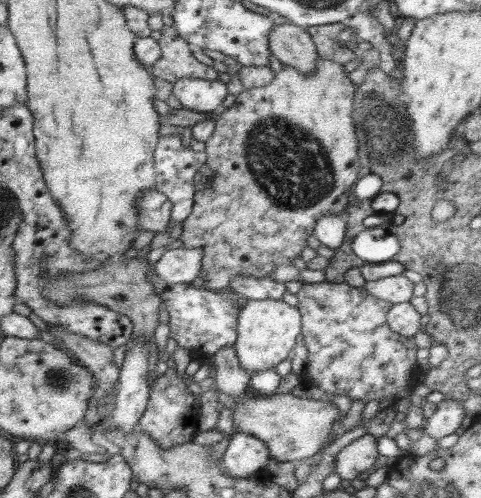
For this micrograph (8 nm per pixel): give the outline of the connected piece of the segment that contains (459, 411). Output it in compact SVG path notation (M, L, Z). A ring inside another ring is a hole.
M444 398L437 405L437 410L433 415L425 419L425 426L421 432L424 432L438 441L448 434L458 433L462 430L462 420L464 420L464 408L460 406L460 402Z

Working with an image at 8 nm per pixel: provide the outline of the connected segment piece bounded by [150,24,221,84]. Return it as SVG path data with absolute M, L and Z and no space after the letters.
M166 24L161 32L161 38L157 40L160 45L161 56L157 63L150 68L153 77L166 79L172 84L184 77L204 80L216 80L219 78L221 72L194 58L189 42L176 32L174 26Z

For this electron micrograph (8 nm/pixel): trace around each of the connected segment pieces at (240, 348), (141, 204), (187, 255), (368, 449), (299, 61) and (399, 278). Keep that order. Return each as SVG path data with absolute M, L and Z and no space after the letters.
M248 300L246 307L239 312L237 321L236 333L238 333L238 336L234 344L234 349L236 349L239 363L251 377L256 372L264 372L264 370L270 370L270 368L273 369L282 360L288 358L288 354L290 354L290 350L293 350L296 338L298 338L301 330L301 315L299 311L297 308L289 306L284 300Z
M152 188L137 196L138 225L154 234L166 232L173 204L162 192Z
M170 247L155 263L156 274L166 285L191 284L199 276L202 266L202 252L194 249Z
M369 433L352 440L335 455L335 472L344 480L354 480L354 478L359 480L360 474L372 468L381 456L376 442L374 435Z
M290 22L278 24L268 36L270 52L281 64L296 68L302 74L312 74L320 57L310 34Z
M397 274L396 276L388 276L388 278L380 278L380 280L366 281L364 290L378 297L380 300L393 304L409 302L412 298L412 291L415 284L406 276Z

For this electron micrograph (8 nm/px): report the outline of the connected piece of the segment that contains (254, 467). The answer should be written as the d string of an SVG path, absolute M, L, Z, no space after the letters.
M237 431L229 438L223 460L231 477L253 478L267 468L269 449L256 436Z

